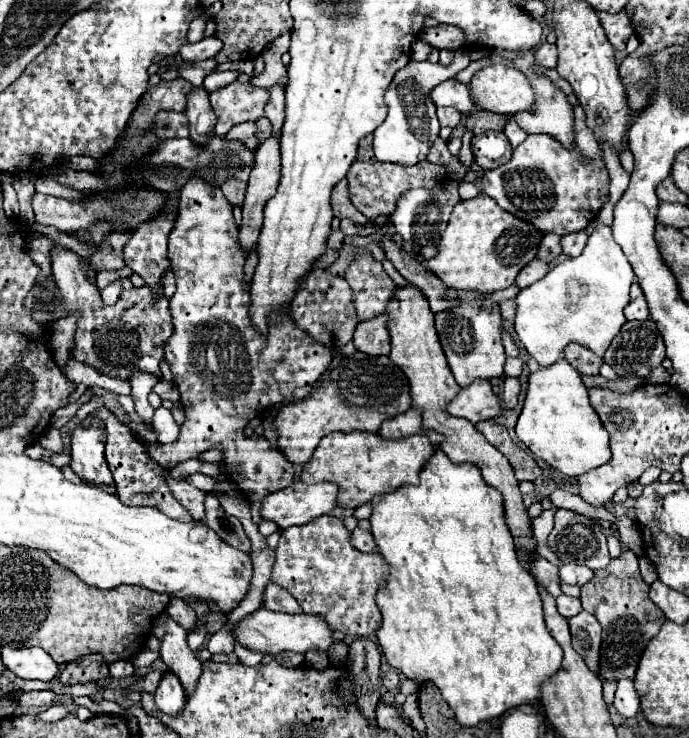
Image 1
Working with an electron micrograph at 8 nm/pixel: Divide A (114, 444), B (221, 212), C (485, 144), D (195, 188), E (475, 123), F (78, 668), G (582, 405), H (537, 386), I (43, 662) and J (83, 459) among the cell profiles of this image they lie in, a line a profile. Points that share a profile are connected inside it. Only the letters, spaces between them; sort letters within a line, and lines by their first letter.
A
B D
C
E
F
G H
I
J

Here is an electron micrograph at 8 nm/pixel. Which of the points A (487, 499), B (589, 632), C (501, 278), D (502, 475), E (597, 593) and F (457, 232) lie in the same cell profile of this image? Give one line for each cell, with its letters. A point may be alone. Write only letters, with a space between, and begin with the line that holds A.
A
B
C F
D
E

